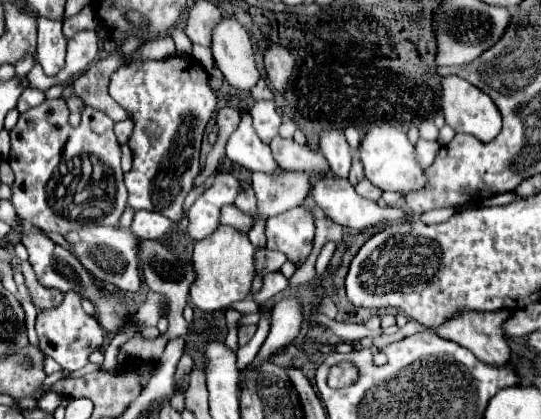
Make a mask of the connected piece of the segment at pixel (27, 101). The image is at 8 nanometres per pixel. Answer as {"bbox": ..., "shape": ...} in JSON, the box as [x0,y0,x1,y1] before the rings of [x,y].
{"bbox":[16,87,46,113],"shape":[[[28,87],[22,95],[20,95],[20,99],[18,99],[18,105],[16,105],[16,109],[18,109],[18,113],[24,113],[26,109],[30,109],[30,107],[36,107],[36,105],[40,105],[42,101],[44,101],[46,97],[44,97],[44,93],[42,91],[38,91],[38,89],[32,89],[32,87]]]}

